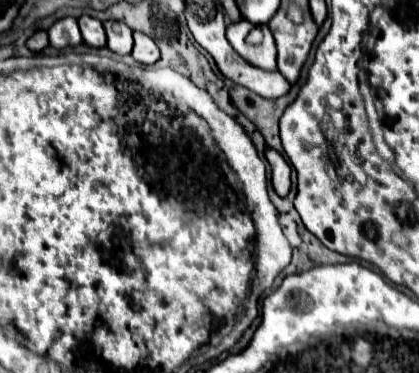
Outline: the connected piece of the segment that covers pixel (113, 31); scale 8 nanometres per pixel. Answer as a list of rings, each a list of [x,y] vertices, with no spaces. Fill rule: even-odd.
[[[105,22],[103,26],[107,32],[107,48],[119,56],[129,54],[133,48],[133,32],[129,30],[129,26],[121,22]]]

